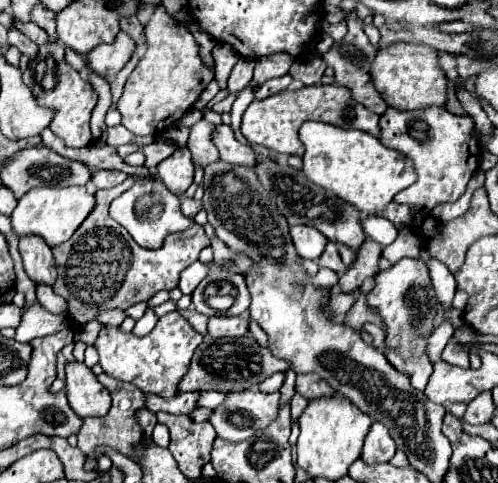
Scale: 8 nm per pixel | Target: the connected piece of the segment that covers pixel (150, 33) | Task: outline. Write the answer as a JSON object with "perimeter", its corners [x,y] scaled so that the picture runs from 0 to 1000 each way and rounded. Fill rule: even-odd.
{"perimeter":[[[325,8],[293,50],[289,70],[297,104],[261,153],[233,219],[245,236],[245,257],[273,282],[325,277],[353,261],[361,244],[390,224],[390,211],[414,174],[430,166],[430,145],[406,128],[402,91],[390,83],[386,66],[369,50],[353,46]]]}

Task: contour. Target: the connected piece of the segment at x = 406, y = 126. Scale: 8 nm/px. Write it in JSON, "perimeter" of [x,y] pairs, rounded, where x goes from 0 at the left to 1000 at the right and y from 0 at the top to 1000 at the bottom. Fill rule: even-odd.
{"perimeter":[[[787,219],[763,240],[763,294],[779,306],[791,306],[815,319],[835,356],[835,377],[819,385],[791,418],[835,427],[835,455],[827,460],[827,476],[839,489],[863,493],[880,480],[876,455],[859,443],[876,422],[916,418],[932,398],[960,348],[960,331],[968,327],[968,306],[960,294],[960,277],[952,265],[952,244],[944,236],[920,240],[896,228],[896,219],[859,219],[835,228],[795,228]]]}

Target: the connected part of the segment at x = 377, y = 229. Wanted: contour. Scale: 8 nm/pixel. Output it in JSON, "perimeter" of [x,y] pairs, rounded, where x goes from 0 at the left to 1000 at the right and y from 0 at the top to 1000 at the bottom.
{"perimeter":[[[735,447],[735,451],[727,451],[727,472],[731,472],[731,480],[747,493],[747,497],[755,497],[755,501],[763,501],[767,509],[779,509],[783,501],[791,501],[795,497],[795,489],[799,489],[799,472],[783,460],[783,455],[775,455],[775,451],[767,451],[767,447]]]}

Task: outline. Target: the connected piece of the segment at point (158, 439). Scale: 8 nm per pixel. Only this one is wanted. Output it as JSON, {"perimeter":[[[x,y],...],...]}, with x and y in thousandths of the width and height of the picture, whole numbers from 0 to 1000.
{"perimeter":[[[313,878],[309,894],[305,894],[305,911],[309,911],[321,928],[337,928],[337,919],[341,919],[341,894],[337,894],[337,886],[333,886],[329,878]]]}

